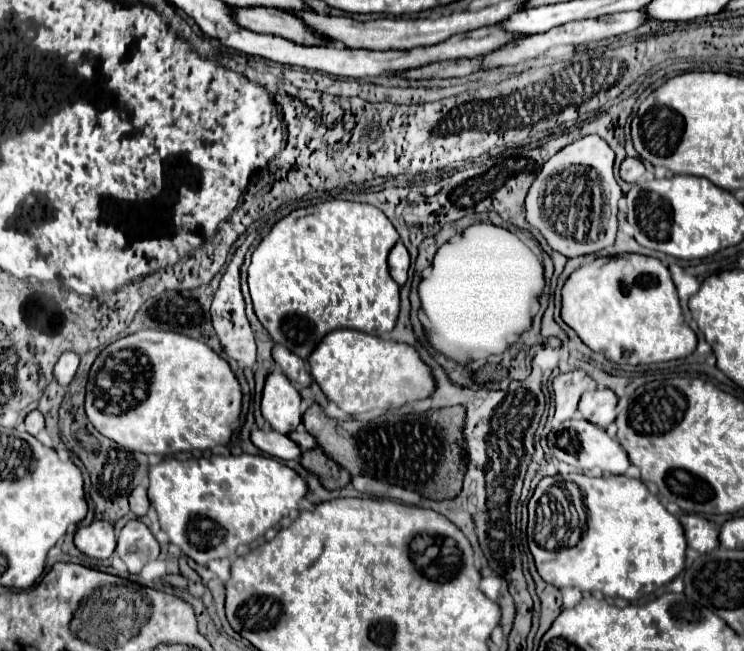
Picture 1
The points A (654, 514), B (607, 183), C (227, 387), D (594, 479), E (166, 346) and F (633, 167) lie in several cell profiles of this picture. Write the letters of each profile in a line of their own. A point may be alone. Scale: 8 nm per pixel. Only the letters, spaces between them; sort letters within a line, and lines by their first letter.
A D
B
C E
F

